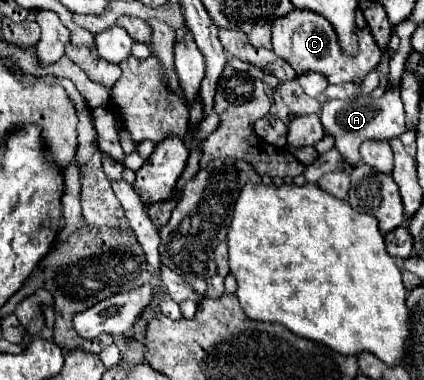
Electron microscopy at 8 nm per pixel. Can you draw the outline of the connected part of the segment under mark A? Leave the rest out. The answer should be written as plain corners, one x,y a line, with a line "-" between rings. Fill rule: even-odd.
394,87
386,91
382,97
356,97
356,99
330,99
322,105
320,119
324,125
324,131
328,135
334,135
336,149
342,153
342,157
352,165
360,165
358,147
362,141
368,139
388,139
388,137
400,137
406,131
406,111
400,97
400,87

